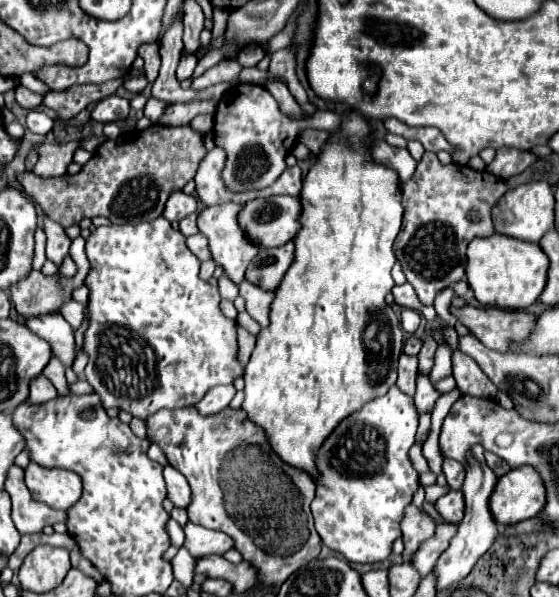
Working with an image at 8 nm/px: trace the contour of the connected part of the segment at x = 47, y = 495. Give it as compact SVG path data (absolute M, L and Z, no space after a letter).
M38 463L26 467L26 485L36 501L46 503L52 509L70 509L82 495L82 479L68 469L48 469Z

